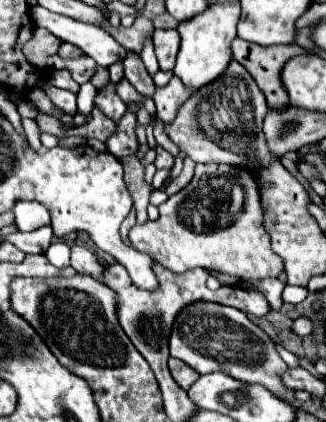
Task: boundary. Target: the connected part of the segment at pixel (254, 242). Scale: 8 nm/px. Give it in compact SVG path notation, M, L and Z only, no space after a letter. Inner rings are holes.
M197 164L193 180L175 196L171 196L165 204L159 206L159 220L145 222L143 226L135 226L129 232L133 248L145 254L151 254L153 260L171 268L173 272L185 272L191 268L219 270L227 274L235 274L239 278L269 278L277 276L283 270L281 258L271 250L269 234L263 226L263 206L261 194L257 190L257 178L253 170L229 166L229 164Z

